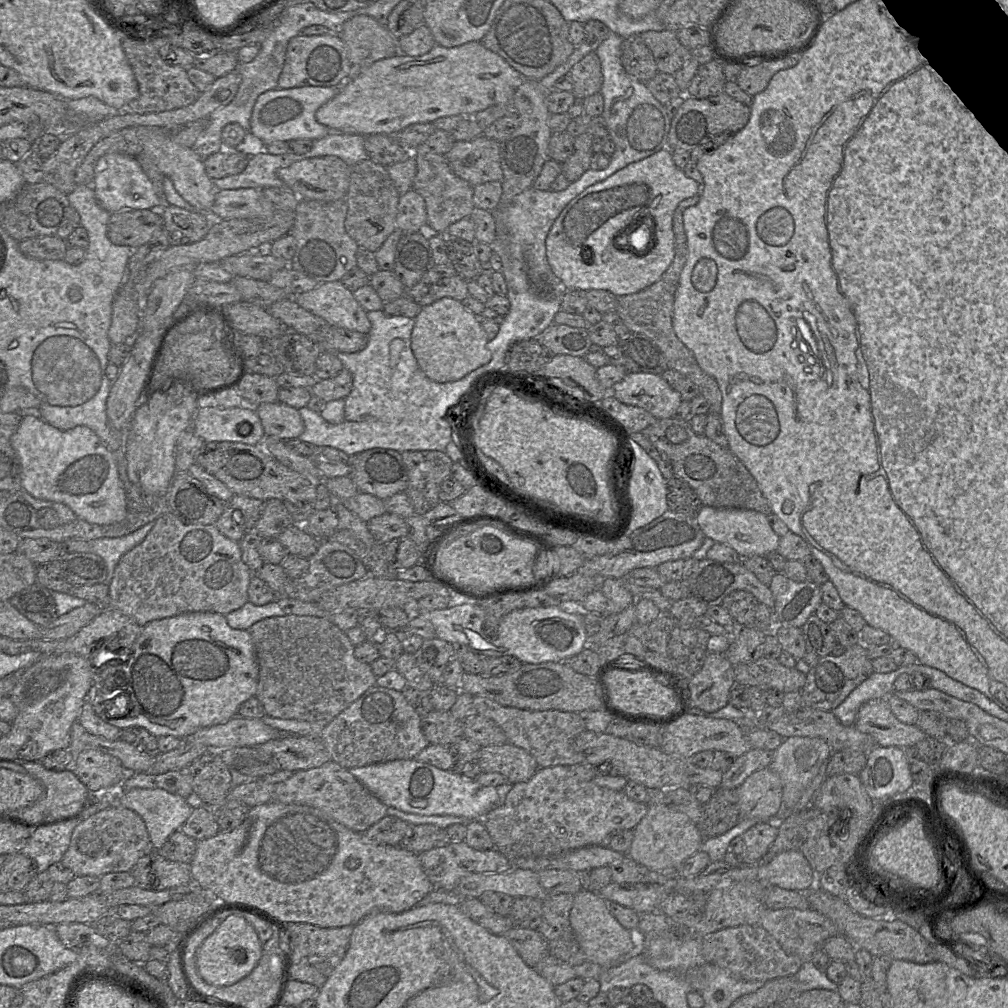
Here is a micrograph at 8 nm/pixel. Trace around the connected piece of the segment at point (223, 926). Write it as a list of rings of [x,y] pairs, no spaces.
[[[230,915],[199,946],[195,968],[207,983],[216,987],[230,986],[252,972],[262,956],[262,948],[254,928],[243,917]]]

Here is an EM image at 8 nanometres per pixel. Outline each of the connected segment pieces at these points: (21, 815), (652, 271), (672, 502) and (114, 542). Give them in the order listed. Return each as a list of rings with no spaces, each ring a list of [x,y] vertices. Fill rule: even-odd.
[[[38,761],[24,762],[21,766],[26,773],[42,784],[43,795],[37,802],[28,807],[7,812],[9,815],[12,815],[4,817],[7,822],[22,826],[55,824],[75,817],[87,804],[90,792],[72,770],[48,770]]]
[[[670,149],[660,150],[647,158],[627,165],[626,167],[618,170],[605,180],[587,187],[583,192],[581,192],[573,200],[571,200],[562,210],[560,215],[556,218],[547,235],[545,242],[546,256],[552,272],[560,280],[564,289],[567,291],[604,290],[612,293],[616,297],[635,294],[637,292],[642,291],[643,289],[649,287],[650,285],[658,281],[662,274],[667,270],[667,268],[672,263],[673,258],[675,256],[675,235],[673,231],[673,214],[681,201],[693,197],[695,195],[700,196],[700,185],[693,179],[687,177],[683,170],[676,167],[672,159],[672,151]],[[644,218],[650,218],[653,221],[651,246],[650,248],[646,249],[646,251],[644,251],[643,253],[635,254],[629,252],[630,249],[629,245],[627,243],[626,244],[622,243],[622,239],[632,224],[639,222]]]
[[[676,476],[667,481],[667,504],[668,510],[694,515],[696,518],[703,506],[699,496],[689,484]]]
[[[155,521],[149,522],[138,530],[122,537],[99,538],[90,541],[91,552],[101,557],[107,568],[104,584],[108,585],[110,583],[120,558],[140,544],[154,525]]]

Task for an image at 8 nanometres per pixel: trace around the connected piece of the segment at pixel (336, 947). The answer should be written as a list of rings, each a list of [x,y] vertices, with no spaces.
[[[307,923],[286,924],[292,943],[289,982],[296,980],[320,988],[345,957],[354,926],[321,928]]]

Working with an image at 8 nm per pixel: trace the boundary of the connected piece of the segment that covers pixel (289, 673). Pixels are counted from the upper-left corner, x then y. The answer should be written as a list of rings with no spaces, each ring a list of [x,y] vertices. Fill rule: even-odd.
[[[296,614],[273,616],[254,623],[247,631],[255,648],[259,668],[255,696],[263,704],[266,717],[330,723],[365,691],[376,685],[377,677],[372,672],[371,665],[355,657],[355,646],[346,632],[330,618]]]

